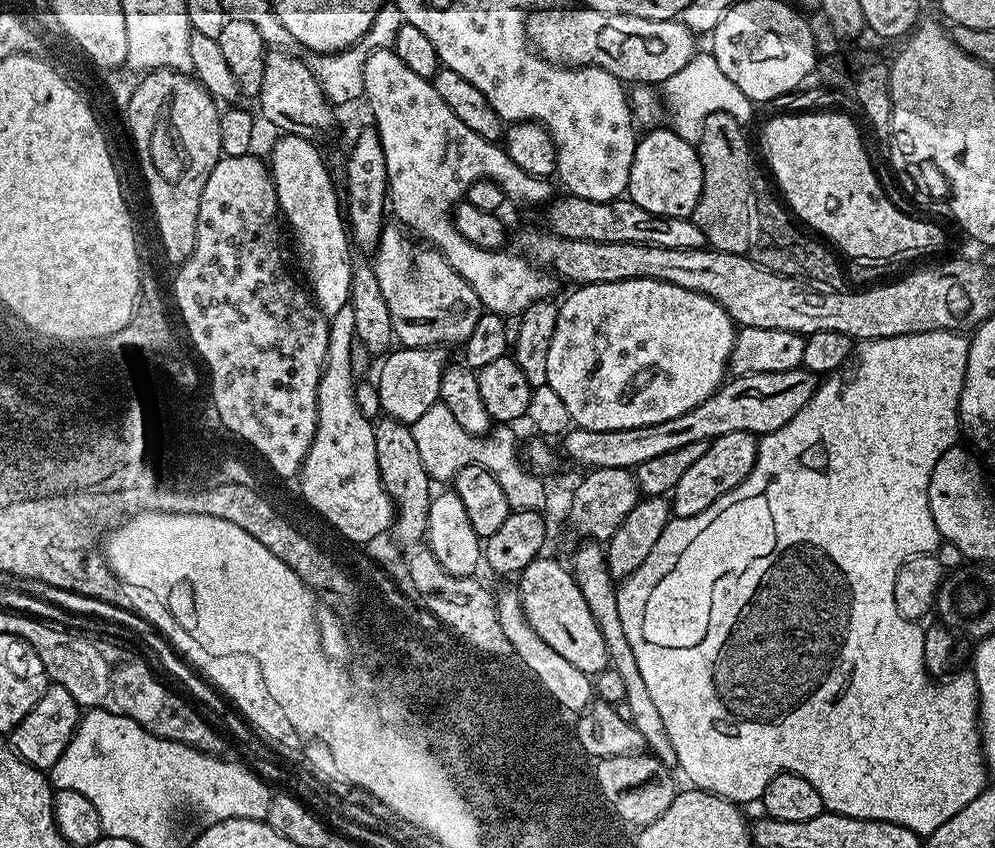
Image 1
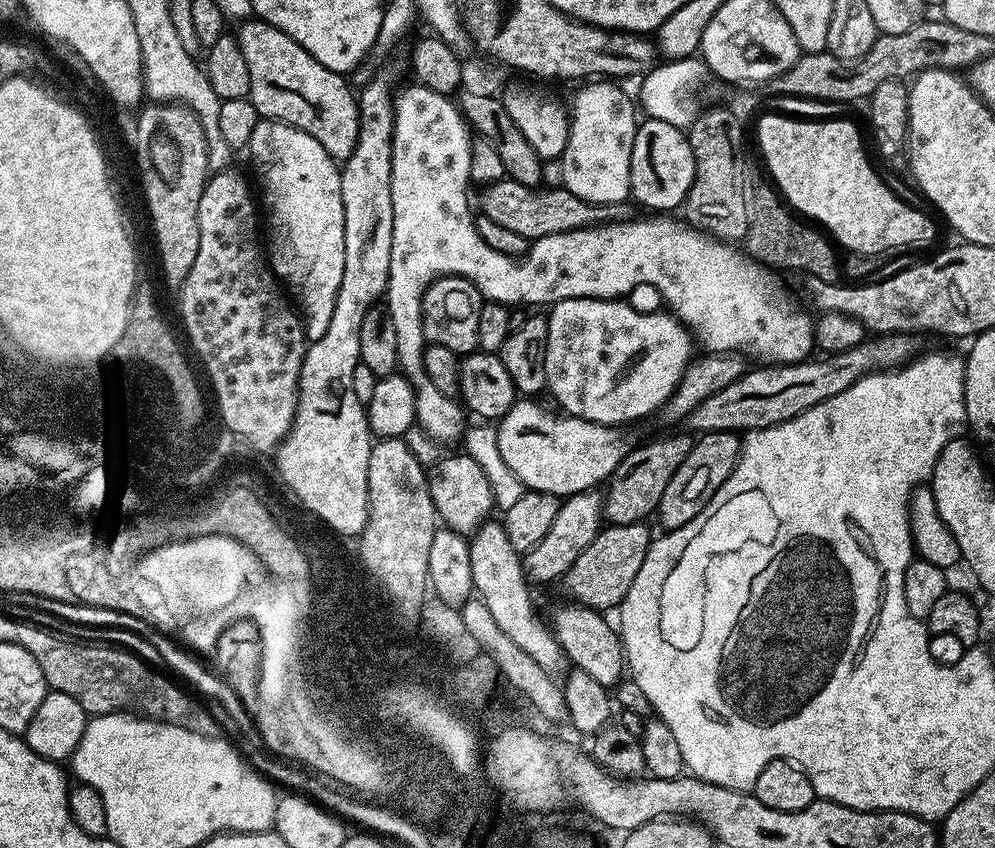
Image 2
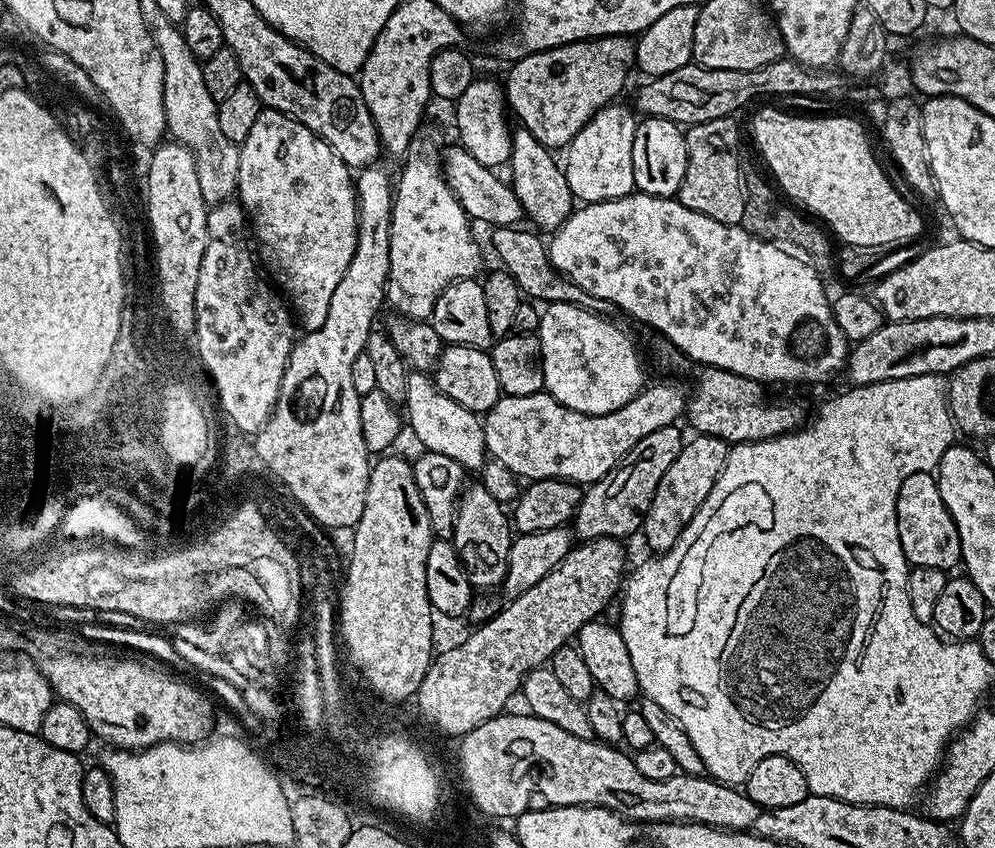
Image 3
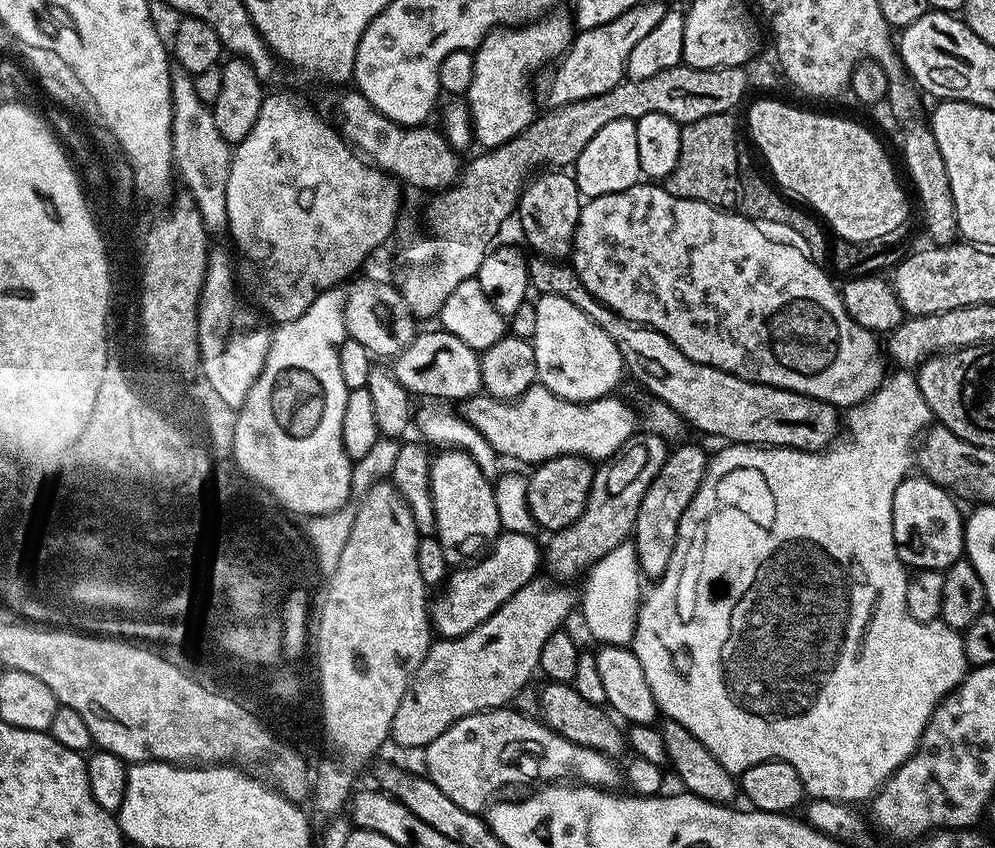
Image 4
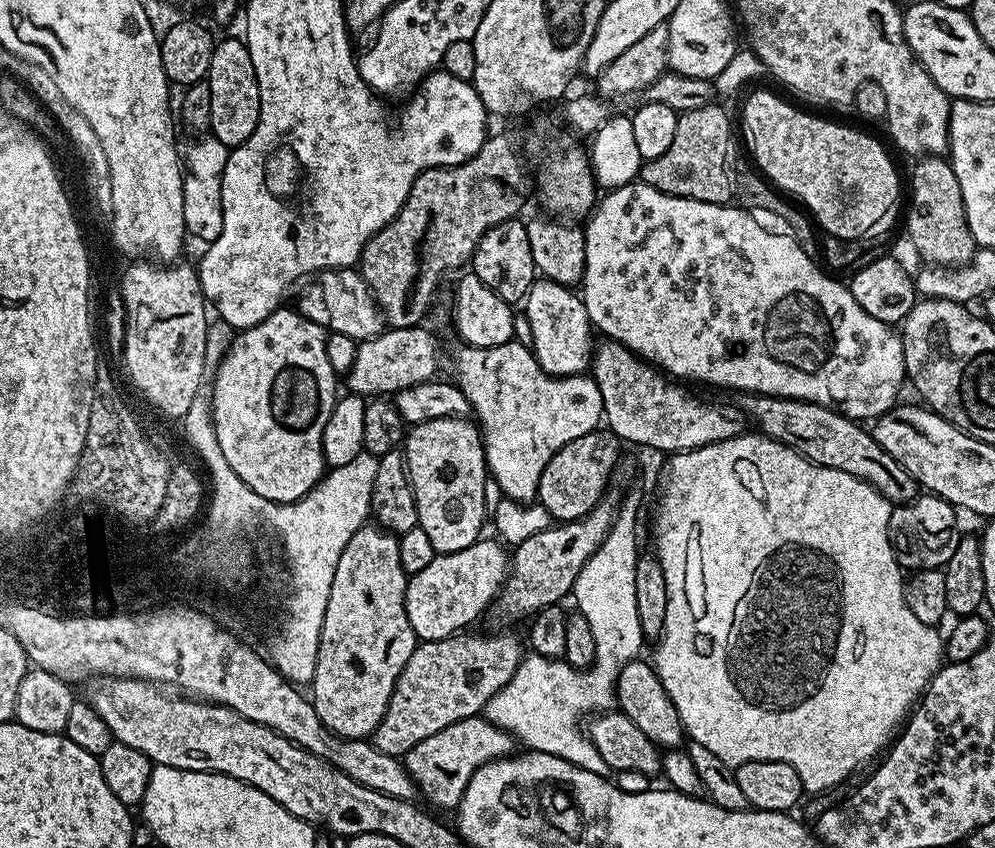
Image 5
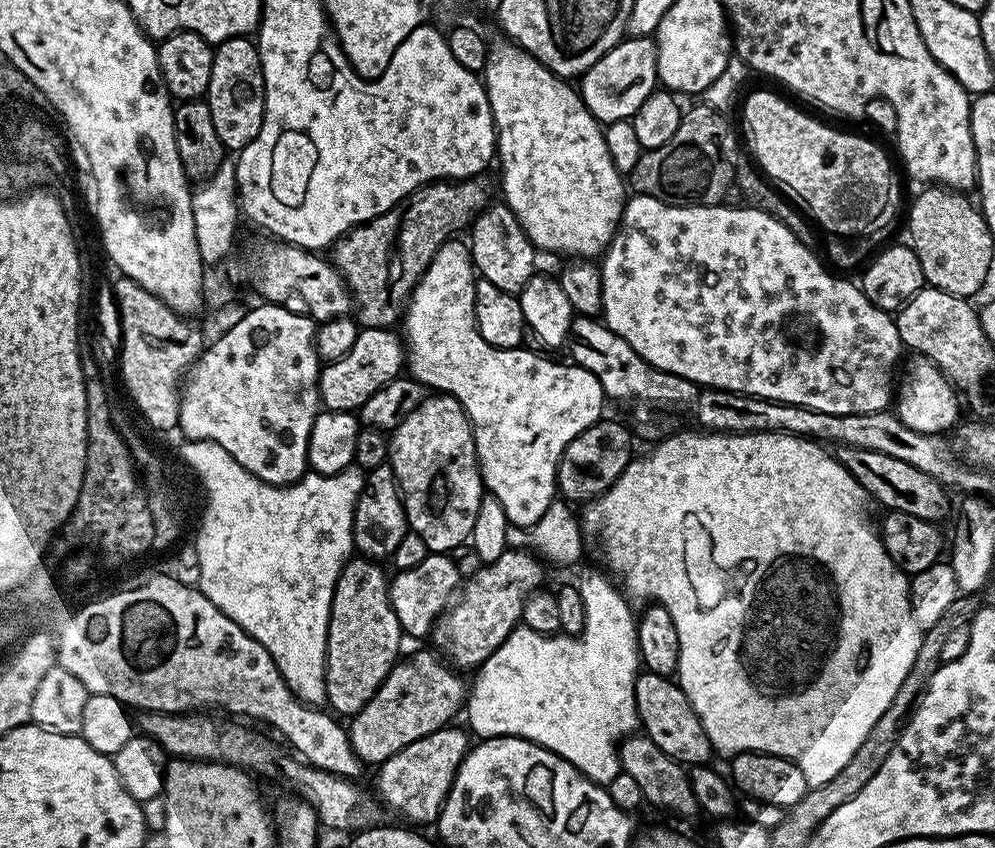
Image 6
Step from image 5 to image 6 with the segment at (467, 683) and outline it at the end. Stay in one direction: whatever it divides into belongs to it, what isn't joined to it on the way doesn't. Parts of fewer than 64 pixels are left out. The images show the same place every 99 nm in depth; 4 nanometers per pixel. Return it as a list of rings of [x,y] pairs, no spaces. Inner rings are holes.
[[[427,651],[397,659],[392,665],[390,674],[382,682],[382,686],[378,686],[374,698],[370,698],[370,702],[366,702],[366,706],[362,706],[362,710],[351,717],[347,725],[350,746],[365,766],[385,764],[391,756],[398,754],[398,750],[402,750],[402,746],[410,746],[410,742],[418,742],[418,738],[426,738],[426,734],[434,734],[434,730],[445,727],[451,721],[448,719],[459,708],[461,711],[465,707],[466,680],[464,684],[463,678],[460,677],[463,675],[455,667],[445,663],[435,651]]]

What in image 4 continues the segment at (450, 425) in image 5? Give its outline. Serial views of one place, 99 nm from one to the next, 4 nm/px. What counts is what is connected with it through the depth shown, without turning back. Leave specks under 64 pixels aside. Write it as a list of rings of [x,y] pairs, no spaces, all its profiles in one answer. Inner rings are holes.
[[[459,448],[440,450],[432,457],[430,494],[434,498],[435,537],[446,554],[449,565],[460,566],[485,555],[500,535],[493,481],[478,470],[478,462]]]

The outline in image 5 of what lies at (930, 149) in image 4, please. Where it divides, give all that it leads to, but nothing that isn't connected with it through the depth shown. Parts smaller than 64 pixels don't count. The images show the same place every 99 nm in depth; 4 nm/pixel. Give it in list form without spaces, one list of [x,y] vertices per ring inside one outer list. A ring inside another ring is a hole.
[[[943,155],[925,156],[917,159],[912,168],[912,201],[907,201],[908,234],[910,242],[924,260],[923,263],[946,270],[964,267],[975,256],[978,245],[966,220],[966,210],[962,200],[962,186],[958,186],[958,178],[954,174],[951,163]]]

